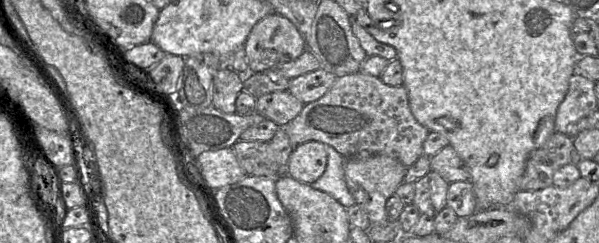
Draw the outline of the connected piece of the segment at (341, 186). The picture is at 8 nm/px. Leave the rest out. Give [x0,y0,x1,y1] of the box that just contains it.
[309,145,355,208]

